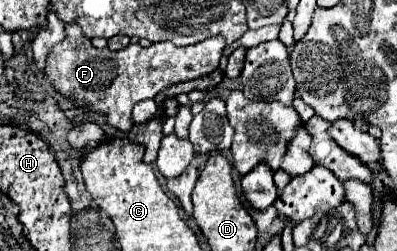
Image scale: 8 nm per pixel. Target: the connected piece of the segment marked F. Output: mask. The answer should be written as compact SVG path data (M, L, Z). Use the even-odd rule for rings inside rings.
M73 23L65 25L65 33L67 37L55 45L47 57L47 81L57 93L71 99L75 107L103 115L107 123L121 133L129 133L133 127L131 111L135 103L143 99L155 99L155 95L165 87L213 73L219 67L223 49L227 45L225 39L217 35L189 47L153 43L151 47L129 45L127 49L109 51L107 47L95 49L91 41L81 33L81 29Z

